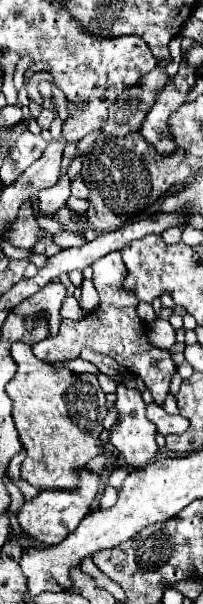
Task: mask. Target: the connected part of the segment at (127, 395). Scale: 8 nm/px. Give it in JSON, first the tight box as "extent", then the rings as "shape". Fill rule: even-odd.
{"extent":[111,383,159,467],"shape":[[[117,383],[115,409],[123,415],[113,427],[111,443],[121,453],[129,467],[145,467],[159,451],[155,443],[155,425],[145,415],[145,403],[141,393]]]}

